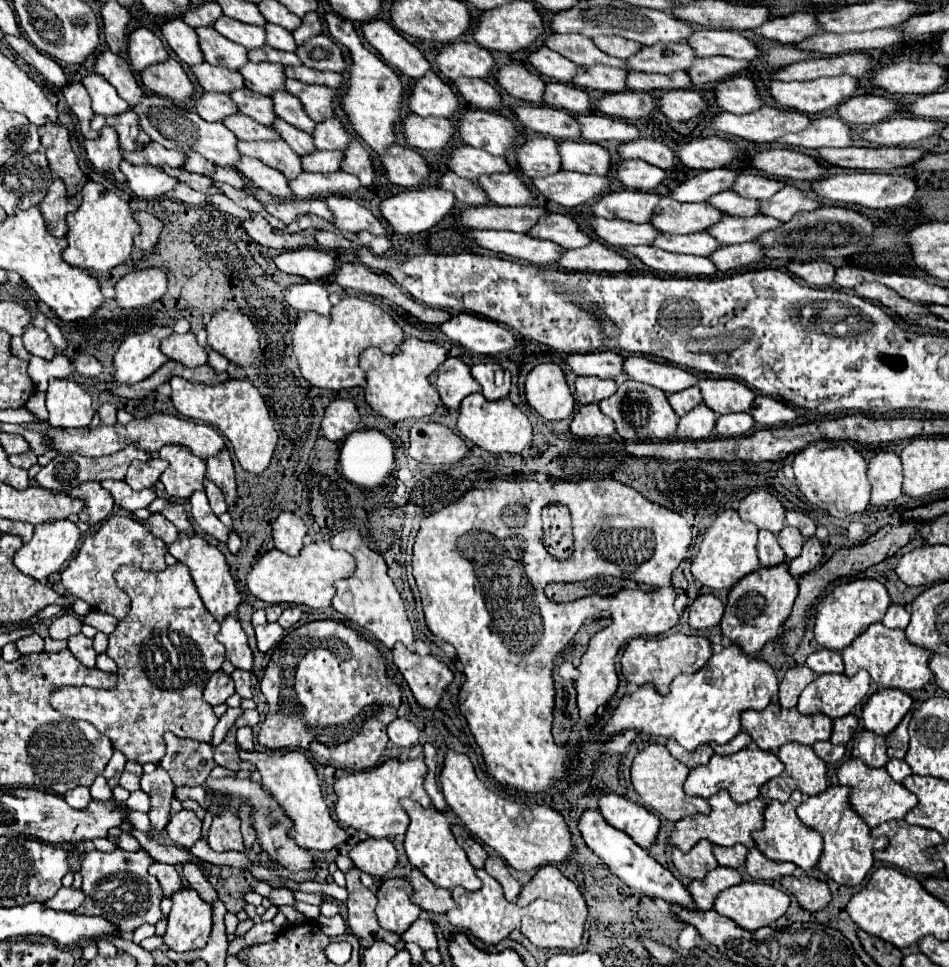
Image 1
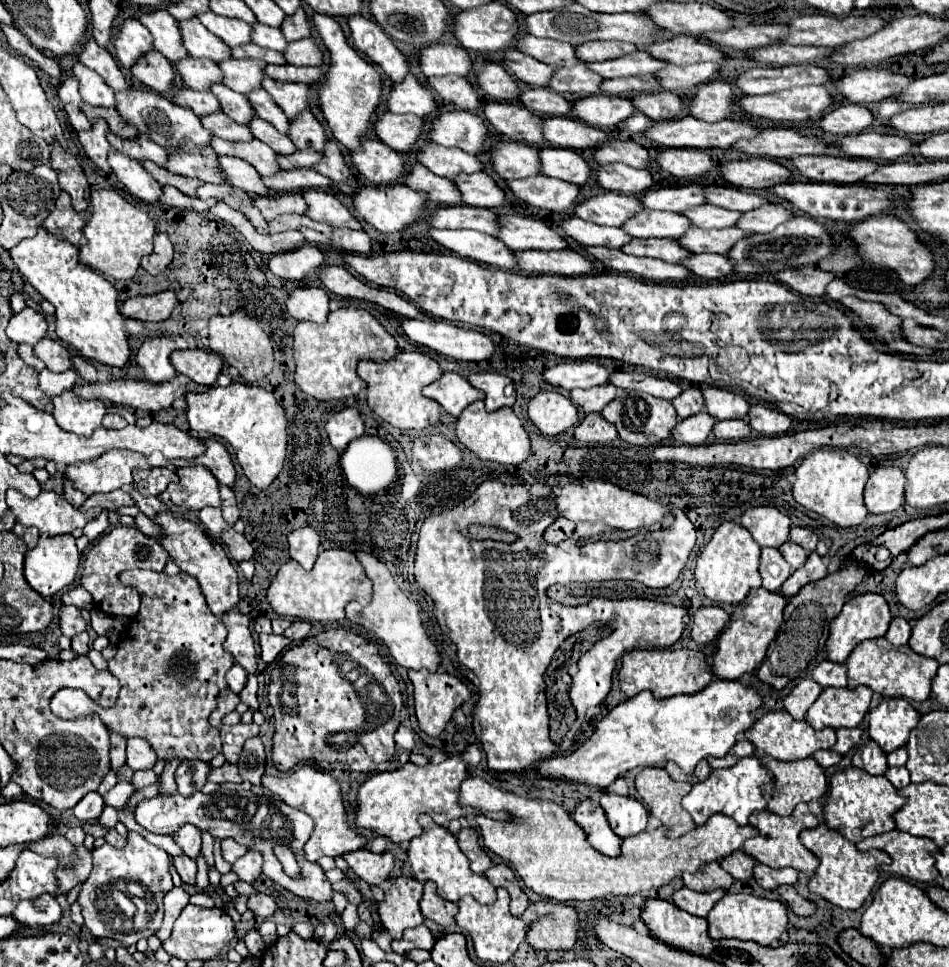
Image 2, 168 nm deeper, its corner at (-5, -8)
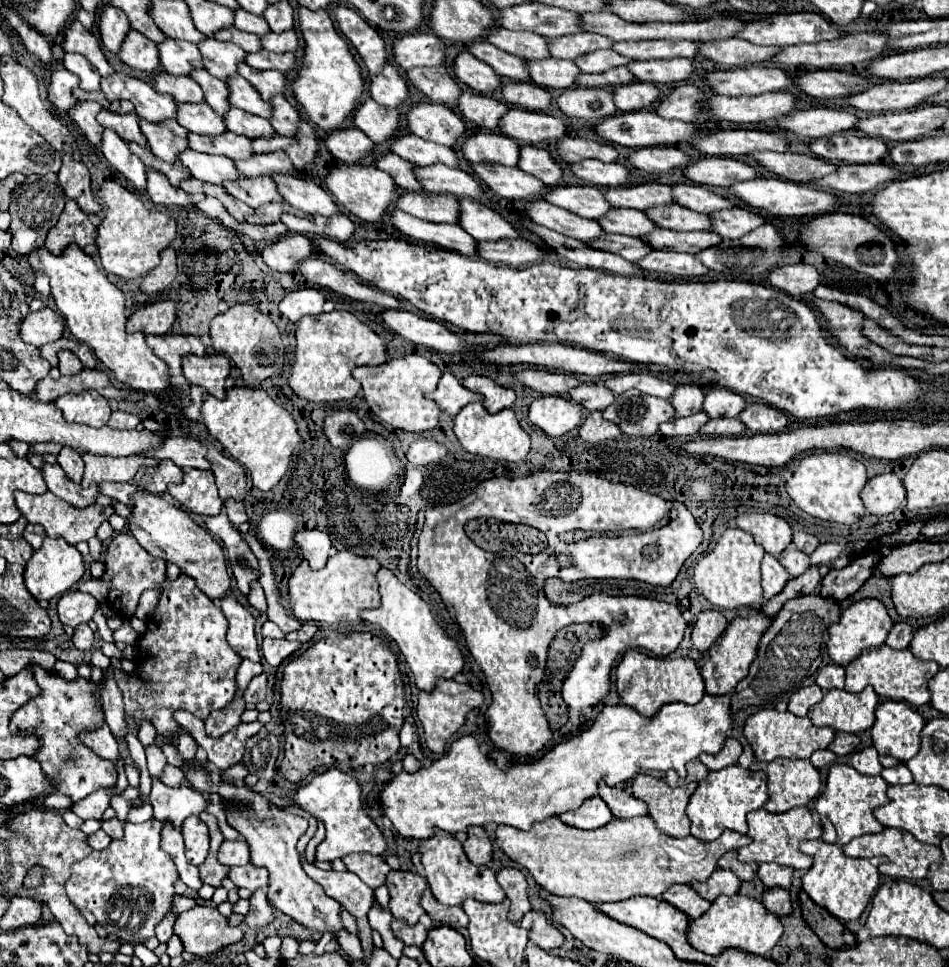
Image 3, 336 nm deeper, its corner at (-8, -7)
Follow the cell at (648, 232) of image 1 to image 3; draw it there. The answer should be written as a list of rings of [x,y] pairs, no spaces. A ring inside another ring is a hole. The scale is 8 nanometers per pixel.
[[[543,199],[529,201],[523,211],[527,213],[527,217],[533,223],[543,225],[547,229],[553,229],[557,233],[563,233],[567,237],[579,239],[579,241],[589,241],[589,239],[595,239],[595,237],[603,235],[603,231],[599,229],[599,225],[595,221],[573,215],[571,211],[559,209],[559,207],[547,203]]]

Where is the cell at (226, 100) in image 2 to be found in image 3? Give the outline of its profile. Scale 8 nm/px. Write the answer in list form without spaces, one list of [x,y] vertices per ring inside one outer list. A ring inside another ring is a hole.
[[[195,69],[191,73],[191,79],[195,83],[199,83],[199,87],[203,89],[205,95],[205,103],[211,105],[211,109],[219,115],[225,115],[231,107],[231,103],[227,101],[227,85],[225,81],[219,81],[215,77],[211,77],[205,69]]]

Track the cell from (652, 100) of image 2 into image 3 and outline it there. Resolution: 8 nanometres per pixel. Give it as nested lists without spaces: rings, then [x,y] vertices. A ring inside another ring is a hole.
[[[625,83],[613,87],[613,101],[619,111],[639,111],[639,109],[651,109],[659,101],[661,93],[653,83]]]

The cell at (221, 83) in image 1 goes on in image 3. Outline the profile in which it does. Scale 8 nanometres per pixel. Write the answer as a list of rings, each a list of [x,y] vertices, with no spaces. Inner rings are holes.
[[[167,37],[165,41],[157,43],[157,47],[159,63],[171,75],[189,75],[193,69],[203,67],[199,49],[187,41]]]

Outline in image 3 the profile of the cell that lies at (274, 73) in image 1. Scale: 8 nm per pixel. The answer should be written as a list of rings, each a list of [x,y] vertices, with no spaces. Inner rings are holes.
[[[205,37],[199,45],[201,57],[203,57],[203,67],[219,79],[227,79],[231,73],[237,73],[235,65],[243,61],[245,51],[241,47],[237,47],[235,43],[223,43],[217,41],[215,37]]]

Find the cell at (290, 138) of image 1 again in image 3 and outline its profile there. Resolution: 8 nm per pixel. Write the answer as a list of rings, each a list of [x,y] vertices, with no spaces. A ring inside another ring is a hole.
[[[231,107],[231,111],[223,117],[223,121],[227,123],[229,131],[245,135],[245,137],[265,137],[265,135],[275,133],[267,119],[259,115],[249,115],[237,107]]]

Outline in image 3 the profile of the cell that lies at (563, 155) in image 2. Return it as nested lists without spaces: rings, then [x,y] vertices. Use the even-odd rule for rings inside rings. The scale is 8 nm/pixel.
[[[521,145],[519,147],[517,167],[521,171],[537,177],[539,181],[543,181],[549,187],[559,185],[561,177],[563,177],[563,169],[559,167],[559,163],[545,149],[539,149],[533,145]]]

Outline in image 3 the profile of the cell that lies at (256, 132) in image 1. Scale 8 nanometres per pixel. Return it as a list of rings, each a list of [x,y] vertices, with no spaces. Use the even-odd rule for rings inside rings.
[[[177,103],[177,123],[189,133],[219,135],[227,131],[223,117],[219,117],[207,103]]]

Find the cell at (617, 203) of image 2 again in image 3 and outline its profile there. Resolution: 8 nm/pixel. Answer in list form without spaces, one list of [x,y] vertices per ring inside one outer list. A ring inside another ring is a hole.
[[[557,185],[551,187],[543,195],[543,199],[585,219],[599,219],[611,207],[607,205],[603,193],[591,185],[575,185],[575,187]]]

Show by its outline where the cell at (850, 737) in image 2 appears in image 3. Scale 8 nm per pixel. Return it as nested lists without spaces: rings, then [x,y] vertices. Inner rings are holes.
[[[837,733],[833,743],[829,745],[829,749],[835,753],[835,755],[849,755],[857,749],[859,745],[859,737],[857,735],[851,735],[851,733]]]

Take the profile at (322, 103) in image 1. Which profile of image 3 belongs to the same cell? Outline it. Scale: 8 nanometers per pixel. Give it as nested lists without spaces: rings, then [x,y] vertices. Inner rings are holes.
[[[241,63],[241,65],[237,65],[237,73],[243,79],[247,79],[265,101],[269,101],[275,93],[283,93],[283,89],[287,85],[287,79],[281,71],[255,71],[249,65]]]

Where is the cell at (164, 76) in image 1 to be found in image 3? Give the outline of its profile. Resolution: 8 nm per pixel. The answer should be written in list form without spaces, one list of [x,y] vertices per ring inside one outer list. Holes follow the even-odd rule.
[[[131,29],[123,39],[123,45],[119,49],[119,59],[129,67],[147,73],[155,73],[159,69],[157,45],[147,37],[143,37],[141,33],[135,33],[135,29]]]

